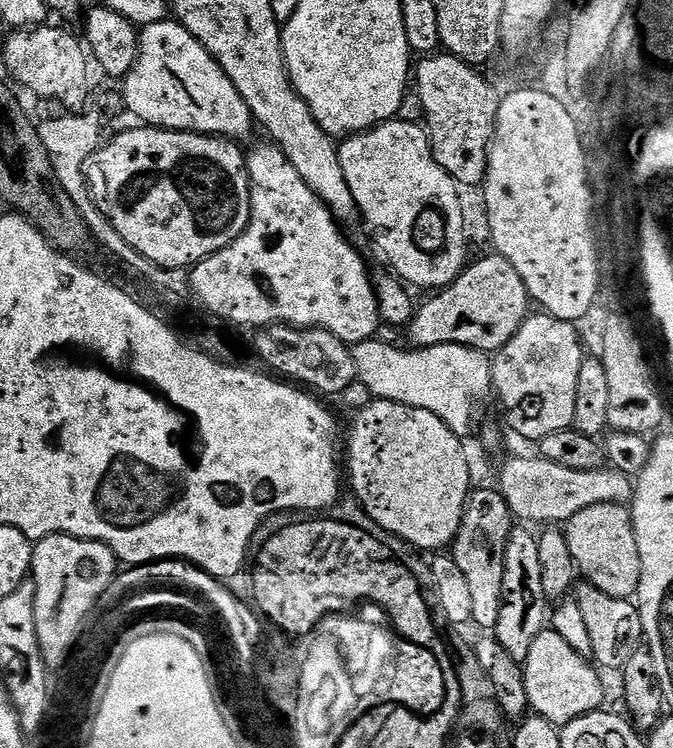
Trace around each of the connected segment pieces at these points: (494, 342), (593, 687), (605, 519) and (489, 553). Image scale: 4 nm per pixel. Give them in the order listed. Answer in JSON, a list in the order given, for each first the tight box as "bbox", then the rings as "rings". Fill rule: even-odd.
[{"bbox":[406,254,530,354],"rings":[[[499,254],[484,256],[481,260],[473,259],[463,274],[449,284],[447,288],[437,291],[424,305],[415,309],[412,323],[407,325],[406,332],[417,348],[433,348],[439,344],[465,344],[468,348],[477,348],[485,354],[495,354],[504,348],[514,334],[530,315],[530,297],[522,278],[518,278],[518,270],[506,262]]]},{"bbox":[522,630,604,726],"rings":[[[545,630],[538,634],[538,638],[534,638],[530,654],[522,661],[522,667],[529,709],[543,720],[563,726],[588,712],[597,711],[603,705],[600,704],[604,700],[604,684],[599,676],[601,673],[588,658],[580,656],[553,630]]]},{"bbox":[562,504,642,600],"rings":[[[599,504],[598,506],[586,506],[586,510],[578,510],[578,514],[574,514],[574,518],[566,521],[562,531],[570,546],[570,554],[576,564],[577,573],[587,583],[598,586],[598,590],[602,590],[602,594],[610,594],[610,598],[632,600],[635,597],[640,585],[642,562],[638,554],[638,542],[632,525],[632,514],[625,505]]]},{"bbox":[450,487,514,630],"rings":[[[495,487],[480,488],[469,495],[468,504],[464,508],[464,516],[460,519],[458,534],[451,541],[450,555],[458,562],[458,570],[466,574],[466,582],[470,585],[470,595],[474,614],[472,624],[480,630],[495,629],[498,622],[498,610],[502,606],[502,574],[504,573],[504,555],[508,546],[508,539],[514,527],[514,517],[506,498]]]}]

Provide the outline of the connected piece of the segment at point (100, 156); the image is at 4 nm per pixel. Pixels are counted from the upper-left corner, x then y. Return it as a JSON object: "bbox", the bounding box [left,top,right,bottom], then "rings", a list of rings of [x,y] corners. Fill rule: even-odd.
{"bbox":[84,127,252,270],"rings":[[[135,127],[129,132],[118,133],[109,144],[107,141],[97,148],[84,168],[88,175],[88,188],[92,191],[92,201],[96,203],[98,211],[112,223],[114,230],[118,230],[118,234],[122,234],[126,243],[134,246],[134,250],[138,250],[138,254],[150,258],[150,262],[163,268],[188,270],[201,264],[206,258],[218,254],[223,248],[230,247],[244,233],[252,217],[252,186],[248,183],[245,149],[240,149],[241,145],[237,141],[229,140],[227,136],[207,136],[201,132],[172,132],[168,128]]]}

